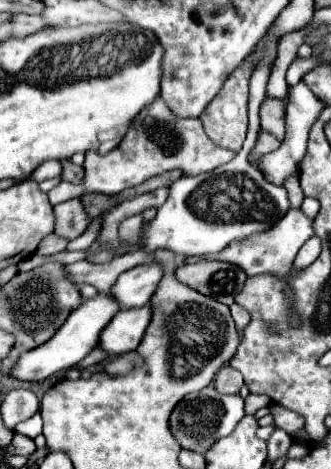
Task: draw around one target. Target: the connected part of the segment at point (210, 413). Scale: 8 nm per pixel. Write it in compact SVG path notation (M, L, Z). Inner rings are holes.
M213 386L203 388L201 392L187 394L181 404L175 406L171 414L171 432L179 440L181 448L195 450L195 452L205 452L215 444L215 440L229 436L235 428L235 424L245 416L243 412L243 398L241 396L229 396L229 394L219 394Z

